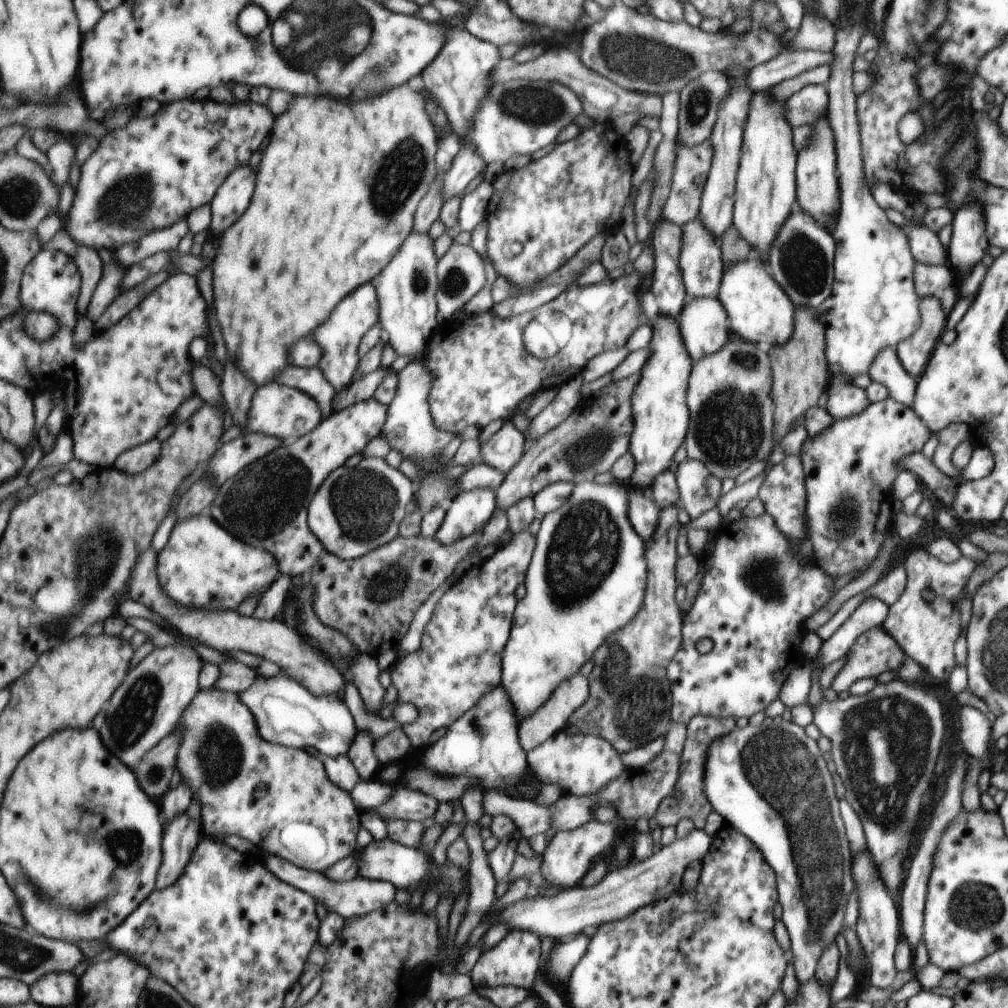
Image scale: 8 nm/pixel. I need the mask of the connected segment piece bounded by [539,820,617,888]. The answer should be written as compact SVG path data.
M589 820L581 826L581 832L555 833L543 853L542 863L539 866L543 878L555 886L571 888L577 880L585 876L585 872L591 868L591 864L605 854L617 836L617 824L601 824L597 820Z

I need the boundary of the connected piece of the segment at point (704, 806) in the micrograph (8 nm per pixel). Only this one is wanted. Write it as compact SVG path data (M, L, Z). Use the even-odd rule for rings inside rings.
M695 716L686 724L686 737L683 741L681 756L679 756L679 772L673 792L665 796L655 811L654 818L661 829L664 826L675 826L681 818L689 819L697 830L703 830L705 818L711 812L705 795L703 794L703 768L705 768L705 756L707 746L717 740L723 734L729 734L735 728L733 718L711 718L711 716Z

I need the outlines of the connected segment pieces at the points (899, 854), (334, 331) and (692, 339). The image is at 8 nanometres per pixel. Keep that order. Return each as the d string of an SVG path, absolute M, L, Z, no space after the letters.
M895 679L887 683L877 683L865 695L849 695L845 700L837 699L833 702L822 699L813 708L812 715L812 723L819 730L820 736L826 736L831 742L829 756L845 787L844 799L861 822L865 844L885 884L884 888L897 901L905 874L903 864L921 810L921 798L930 789L933 764L943 742L943 734L947 731L941 704L933 694L933 687Z
M370 282L357 286L347 298L343 298L343 304L337 304L337 308L323 323L323 332L315 332L315 340L323 348L323 358L317 364L323 376L335 387L336 392L345 392L353 384L355 376L355 364L357 364L357 346L362 340L363 332L366 332L378 322L378 295L377 290Z
M717 298L685 299L679 317L683 346L695 362L719 351L731 333L725 309Z

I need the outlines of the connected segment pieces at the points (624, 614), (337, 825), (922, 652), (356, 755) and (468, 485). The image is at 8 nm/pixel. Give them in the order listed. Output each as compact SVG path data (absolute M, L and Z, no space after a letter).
M616 481L574 484L566 502L543 516L535 534L538 542L534 556L527 568L523 604L515 612L515 628L510 628L511 644L503 652L503 684L499 685L513 706L517 724L533 714L563 680L577 674L611 632L623 628L638 614L646 590L646 564L642 539L633 528L627 520L627 492Z
M215 685L213 690L200 690L197 700L185 708L177 728L179 726L183 728L183 744L177 756L179 772L183 774L180 782L189 780L193 796L201 796L203 828L211 838L223 839L227 834L237 834L239 838L265 848L265 853L277 854L315 872L329 870L339 860L354 854L359 814L352 793L339 788L339 785L335 786L325 772L324 762L305 752L305 749L287 748L263 740L251 710L239 700L237 694L219 692Z
M924 545L910 548L905 554L901 563L906 572L906 585L901 595L889 605L891 616L885 617L882 624L902 646L907 657L915 660L937 682L945 682L954 666L954 642L961 626L958 598L969 574L978 564L963 555L959 560L945 564L923 548Z
M357 730L355 742L348 752L350 759L355 764L359 779L364 781L377 779L381 764L372 751L373 740L371 734L365 730Z
M483 462L475 463L455 479L457 480L457 490L455 490L457 494L453 496L453 499L463 494L463 492L471 492L471 490L477 490L477 488L497 490L497 487L501 486L503 478L505 478L503 472L491 468L491 466Z

